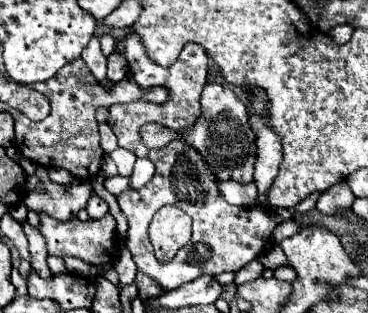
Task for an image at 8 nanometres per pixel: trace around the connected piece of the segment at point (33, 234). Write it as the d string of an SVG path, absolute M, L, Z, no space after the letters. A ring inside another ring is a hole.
M24 222L22 228L24 228L24 234L26 234L26 238L28 238L28 248L30 248L30 254L32 254L32 268L34 268L40 276L50 278L52 274L50 274L50 268L48 268L48 264L46 264L46 256L48 256L48 254L46 254L46 240L44 240L44 236L40 234L38 228L30 226L28 222Z

